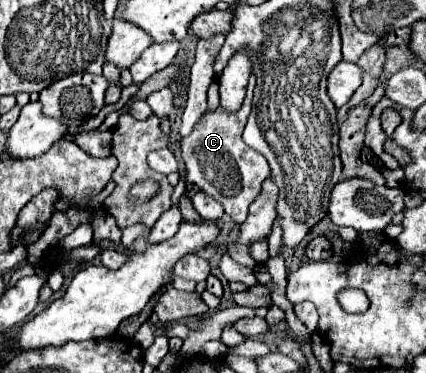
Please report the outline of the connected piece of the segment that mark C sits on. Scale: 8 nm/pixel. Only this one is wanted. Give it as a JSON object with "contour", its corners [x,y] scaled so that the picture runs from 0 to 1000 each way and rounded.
{"contour":[[[587,204],[577,268],[568,290],[549,306],[531,306],[521,290],[502,300],[484,300],[446,365],[427,370],[427,429],[437,440],[437,483],[460,493],[469,509],[507,531],[531,574],[568,601],[582,579],[582,552],[606,531],[615,488],[629,477],[634,450],[615,413],[587,402],[568,375],[568,349],[577,338],[577,316],[587,300],[592,273],[592,241],[596,241],[601,209]]]}

